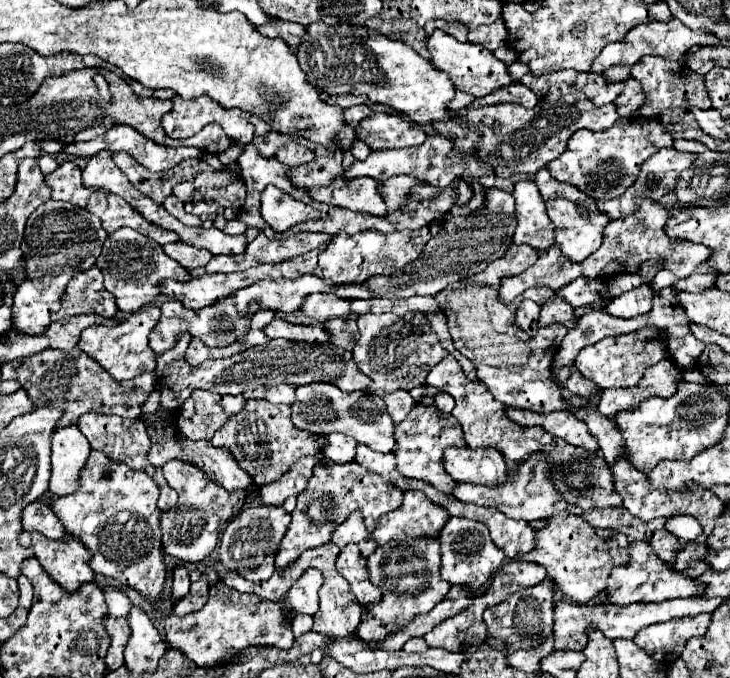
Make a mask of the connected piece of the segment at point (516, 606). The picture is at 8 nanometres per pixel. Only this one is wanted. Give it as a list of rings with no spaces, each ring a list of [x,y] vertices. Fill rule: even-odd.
[[[551,578],[543,582],[523,588],[515,594],[509,594],[505,602],[487,608],[483,612],[483,622],[487,624],[487,642],[503,652],[513,652],[519,648],[535,648],[553,632],[553,592],[555,584]]]

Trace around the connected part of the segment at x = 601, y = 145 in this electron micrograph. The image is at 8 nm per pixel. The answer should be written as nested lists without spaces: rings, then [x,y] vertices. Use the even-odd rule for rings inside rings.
[[[641,116],[621,118],[613,128],[603,132],[577,130],[569,138],[565,152],[547,164],[547,170],[559,182],[569,182],[597,200],[607,200],[621,196],[633,184],[633,178],[637,178],[639,166],[663,146],[673,146],[673,138],[669,138],[669,132],[657,120]]]

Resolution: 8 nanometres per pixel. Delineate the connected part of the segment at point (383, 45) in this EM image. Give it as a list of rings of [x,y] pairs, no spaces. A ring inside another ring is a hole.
[[[311,24],[311,26],[307,26],[307,36],[305,36],[305,40],[297,46],[297,58],[299,58],[299,66],[305,70],[305,74],[309,76],[309,80],[315,80],[315,84],[317,84],[317,88],[319,88],[321,92],[327,92],[327,94],[347,94],[347,92],[349,92],[349,94],[365,94],[365,96],[369,96],[371,102],[387,104],[387,106],[395,108],[397,112],[407,114],[407,116],[409,116],[413,122],[417,122],[417,124],[433,124],[433,122],[445,122],[445,120],[455,118],[455,116],[451,116],[451,110],[447,108],[447,104],[453,100],[453,94],[455,94],[451,80],[449,80],[443,72],[437,72],[437,70],[435,70],[423,56],[419,56],[413,48],[401,44],[399,40],[397,40],[397,42],[395,42],[395,40],[389,40],[389,38],[381,36],[379,32],[369,32],[369,28],[365,28],[365,26],[353,28],[353,26],[349,26],[349,24],[339,24],[339,26],[329,26],[329,28],[325,28],[325,24]]]

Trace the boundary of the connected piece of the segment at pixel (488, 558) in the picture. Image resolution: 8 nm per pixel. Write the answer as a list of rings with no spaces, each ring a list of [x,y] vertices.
[[[449,518],[447,524],[443,526],[441,534],[441,578],[447,580],[449,584],[459,584],[471,590],[483,588],[491,578],[497,568],[505,562],[505,554],[501,548],[493,544],[489,538],[489,528],[485,524],[479,524],[477,520],[469,518]]]

